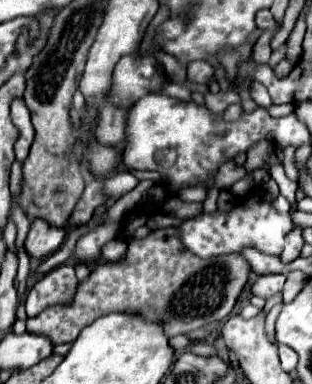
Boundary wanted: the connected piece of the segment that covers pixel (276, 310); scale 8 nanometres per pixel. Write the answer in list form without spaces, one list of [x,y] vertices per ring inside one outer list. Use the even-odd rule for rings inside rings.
[[[280,302],[279,304],[275,305],[270,312],[266,316],[265,320],[265,330],[266,333],[270,339],[270,341],[277,346],[279,345],[276,338],[275,338],[275,322],[278,317],[278,314],[280,313],[280,310],[282,309],[282,306],[284,306],[284,302]]]

